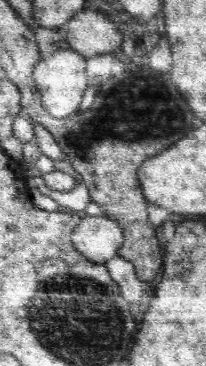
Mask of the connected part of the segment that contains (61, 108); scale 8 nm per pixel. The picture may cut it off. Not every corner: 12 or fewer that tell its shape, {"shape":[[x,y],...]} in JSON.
{"shape":[[56,49],[35,65],[44,108],[57,119],[79,109],[87,60]]}

